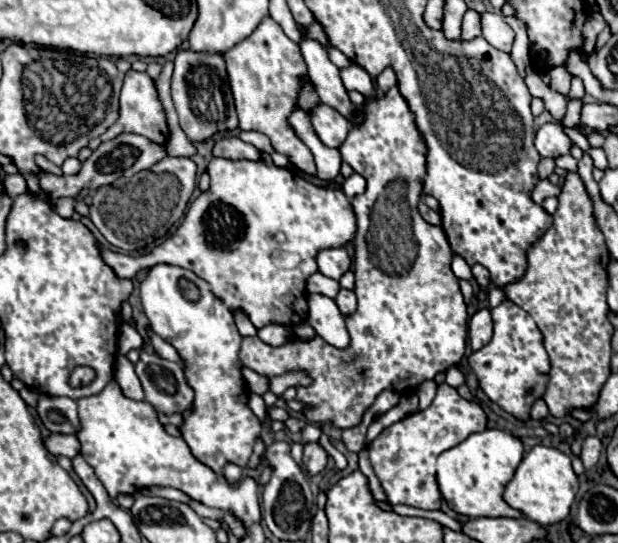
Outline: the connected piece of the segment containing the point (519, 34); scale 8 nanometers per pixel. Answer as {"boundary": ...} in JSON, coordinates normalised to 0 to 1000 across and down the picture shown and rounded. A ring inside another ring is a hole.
{"boundary":[[[817,31],[817,42],[827,46],[827,53],[833,57],[833,79],[830,79],[830,112],[837,116],[837,127],[843,131],[843,138],[850,142],[859,123],[862,123],[862,109],[856,101],[856,68],[853,68],[853,50],[846,46],[846,39],[840,39],[837,31]]]}

